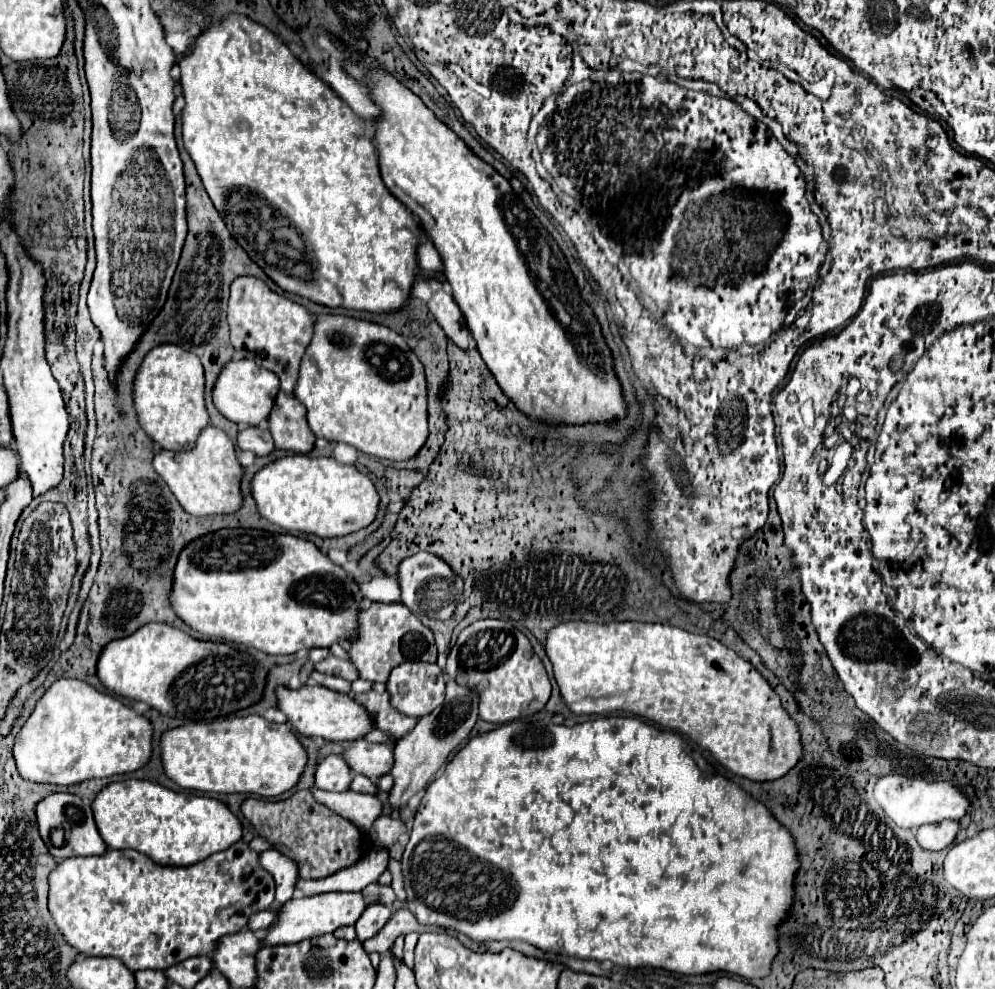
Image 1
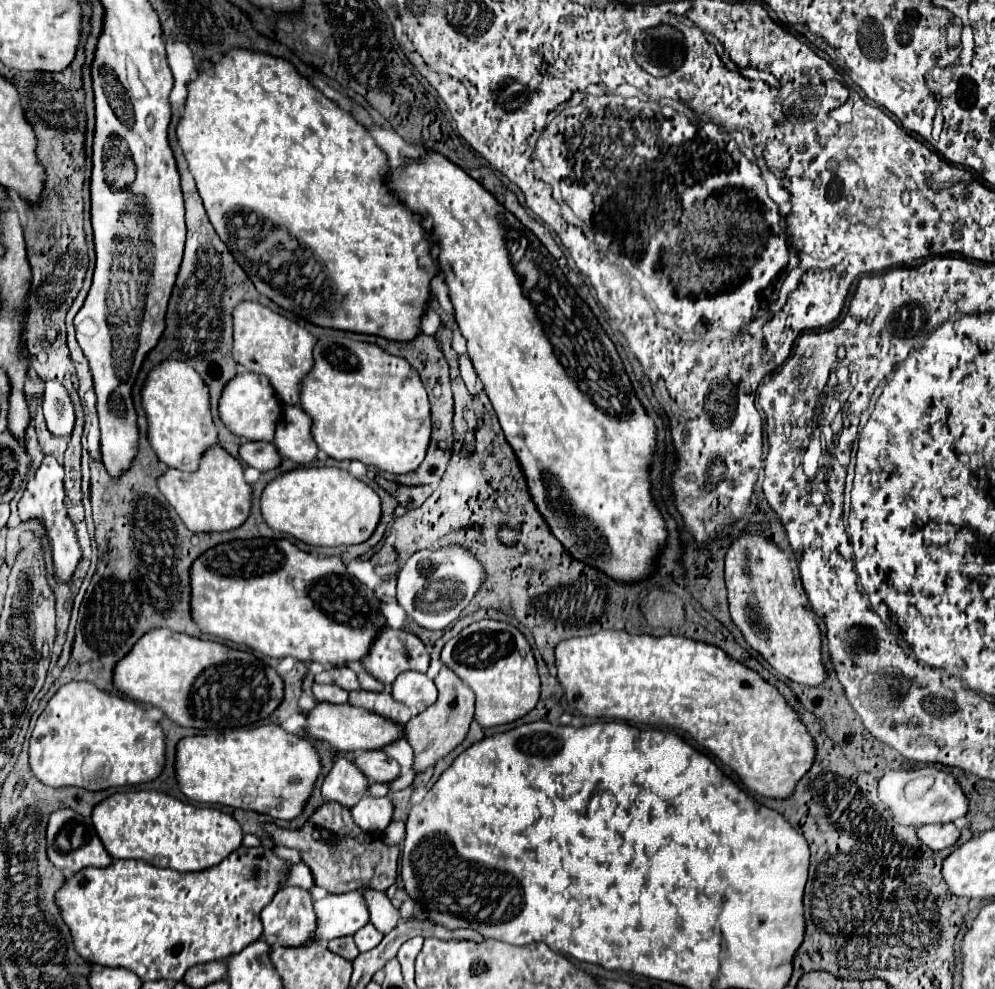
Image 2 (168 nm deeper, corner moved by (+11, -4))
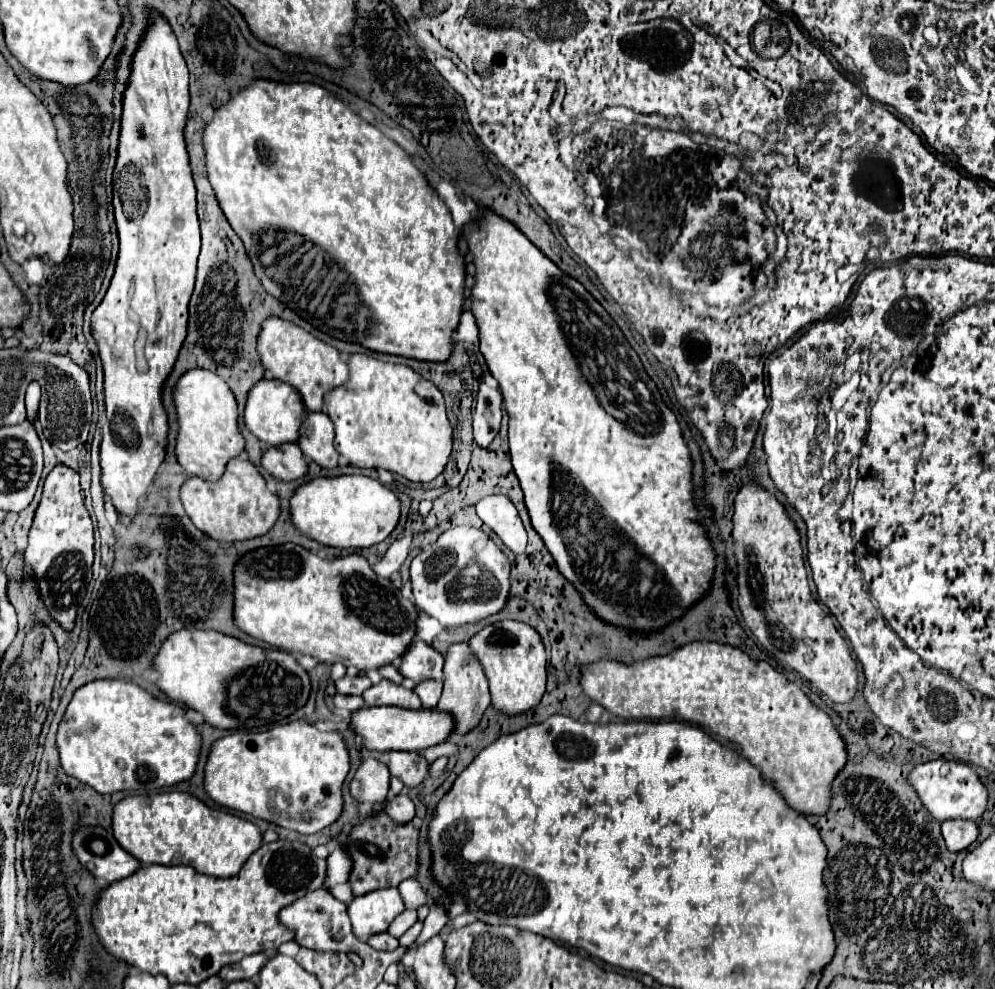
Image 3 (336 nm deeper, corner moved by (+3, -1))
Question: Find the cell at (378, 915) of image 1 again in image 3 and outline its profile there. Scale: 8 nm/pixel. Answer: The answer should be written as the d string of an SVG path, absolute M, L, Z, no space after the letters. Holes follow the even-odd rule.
M379 932L379 934L373 934L369 940L367 940L369 946L377 948L377 950L395 950L399 946L397 938L389 936L387 932Z

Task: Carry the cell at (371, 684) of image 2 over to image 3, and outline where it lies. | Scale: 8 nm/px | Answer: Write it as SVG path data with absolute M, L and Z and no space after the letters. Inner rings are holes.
M385 664L385 666L381 666L379 668L379 674L381 674L381 678L385 678L385 680L391 680L391 682L395 682L395 684L401 684L401 674L397 672L397 666L395 664Z

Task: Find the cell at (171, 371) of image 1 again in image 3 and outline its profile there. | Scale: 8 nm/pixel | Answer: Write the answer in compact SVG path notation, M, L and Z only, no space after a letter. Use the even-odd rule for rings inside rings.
M195 368L179 376L173 388L173 402L177 410L177 444L175 456L189 476L201 476L205 480L217 480L225 464L239 456L245 440L237 428L237 402L225 380L217 374Z

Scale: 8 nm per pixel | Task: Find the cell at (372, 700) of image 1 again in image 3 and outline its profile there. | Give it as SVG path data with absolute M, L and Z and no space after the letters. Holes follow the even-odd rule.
M381 680L379 684L365 690L363 700L367 706L399 706L399 708L409 708L409 710L421 708L421 700L413 690L405 690L403 686L397 686L389 680Z

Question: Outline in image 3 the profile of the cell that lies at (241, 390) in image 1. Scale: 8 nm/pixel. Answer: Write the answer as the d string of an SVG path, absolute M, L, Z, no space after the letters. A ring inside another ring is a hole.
M261 378L247 394L245 404L245 426L267 446L281 446L285 442L297 442L297 428L301 420L307 416L305 406L301 404L301 396L297 390L281 380Z

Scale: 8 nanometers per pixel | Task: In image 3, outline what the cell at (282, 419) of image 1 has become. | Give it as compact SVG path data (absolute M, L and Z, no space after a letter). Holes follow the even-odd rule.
M309 412L299 428L299 448L307 460L317 462L323 468L337 466L337 450L333 448L333 422L325 412Z

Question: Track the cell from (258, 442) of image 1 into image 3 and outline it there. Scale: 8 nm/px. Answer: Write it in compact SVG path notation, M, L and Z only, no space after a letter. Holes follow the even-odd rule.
M283 444L283 446L269 446L263 452L261 466L279 480L295 480L307 472L307 462L303 452L297 444Z

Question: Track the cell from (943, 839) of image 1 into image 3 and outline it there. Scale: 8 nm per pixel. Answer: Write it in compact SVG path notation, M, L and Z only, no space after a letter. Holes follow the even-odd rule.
M945 820L941 824L941 832L949 850L959 852L965 850L979 836L979 828L969 820Z

